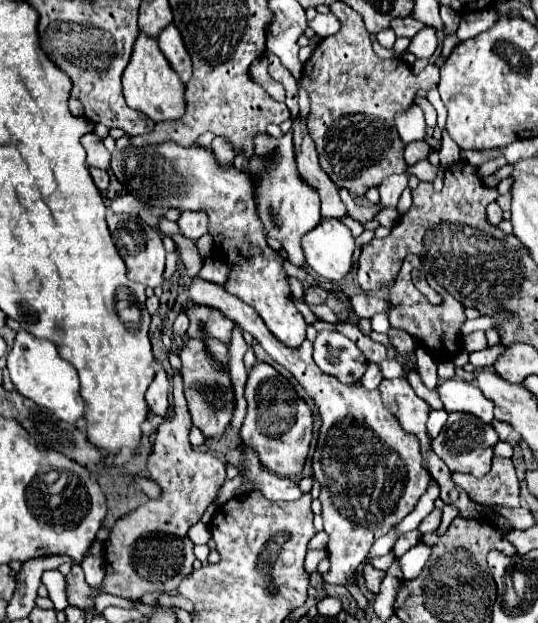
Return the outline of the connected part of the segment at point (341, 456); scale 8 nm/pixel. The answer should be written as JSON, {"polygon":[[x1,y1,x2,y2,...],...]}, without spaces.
{"polygon":[[195,277,191,287,189,287,189,295,191,295,191,301,195,301,199,305,211,305,211,307,219,309,231,321,235,321,243,331,249,331,261,343,261,347,299,381,299,385,307,393,307,401,317,407,317,413,321,417,321,427,319,427,317,447,315,447,315,453,313,453,313,475,321,483,319,499,323,503,325,533,329,535,327,551,329,551,329,561,331,561,331,569,323,577,323,580,328,583,343,585,343,587,347,583,355,583,357,585,359,565,367,559,375,539,385,535,391,525,399,523,415,507,415,503,427,491,427,487,431,483,431,475,427,473,427,469,421,463,417,437,409,435,409,433,405,433,401,429,399,421,383,407,381,393,377,393,377,389,369,391,365,387,343,385,333,375,323,373,317,367,317,363,313,361,313,357,311,357,313,351,311,351,311,343,307,339,305,339,305,343,299,349,287,349,285,345,281,345,269,333,269,329,265,327,265,323,257,315,257,311,251,305,245,305,241,299,229,295,225,291,225,287,221,287,217,283,211,283,211,281,205,281,201,277]]}

